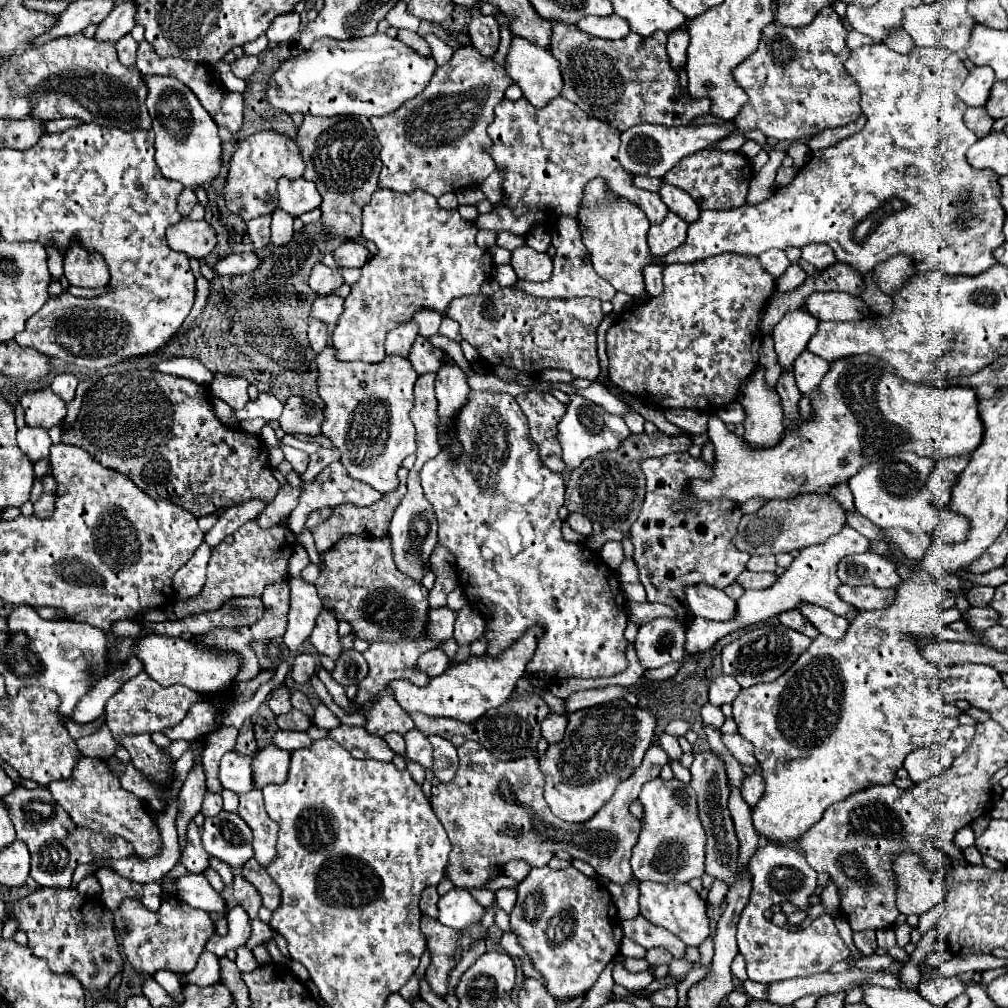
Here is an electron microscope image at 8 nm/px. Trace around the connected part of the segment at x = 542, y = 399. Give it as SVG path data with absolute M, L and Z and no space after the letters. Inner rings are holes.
M526 392L516 398L520 410L526 414L528 424L530 424L530 438L532 442L538 444L540 450L540 460L550 468L552 472L562 472L566 468L562 454L560 454L560 444L556 440L556 426L560 418L566 412L566 406L559 400L544 394L544 392Z

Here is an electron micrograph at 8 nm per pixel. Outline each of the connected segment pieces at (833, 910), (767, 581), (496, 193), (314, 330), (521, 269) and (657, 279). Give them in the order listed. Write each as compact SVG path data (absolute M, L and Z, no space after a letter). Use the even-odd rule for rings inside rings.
M832 880L827 881L827 886L823 890L823 892L820 894L821 897L821 904L826 907L825 913L829 915L838 915L839 912L839 905L840 900L838 896L838 890L836 888L836 885Z
M744 570L738 574L736 582L744 588L744 590L764 590L766 586L772 586L776 582L774 574L758 574L758 572L750 572Z
M492 172L482 184L480 184L480 190L484 192L484 196L494 204L498 202L498 198L502 198L502 192L498 190L498 186L502 184L502 174L498 172Z
M310 318L310 326L308 326L308 340L310 346L316 354L320 354L326 346L328 346L328 330L324 322L318 322L316 318Z
M520 246L512 252L512 268L518 280L546 282L552 274L552 258L548 254L538 254L530 246Z
M646 266L646 274L644 274L644 282L646 282L646 290L650 296L660 296L664 286L662 286L662 268L660 266Z

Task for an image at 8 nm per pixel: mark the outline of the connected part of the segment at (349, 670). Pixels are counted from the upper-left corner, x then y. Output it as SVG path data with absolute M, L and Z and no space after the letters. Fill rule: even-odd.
M350 650L350 654L342 654L336 660L334 670L330 672L330 676L338 684L342 684L344 688L358 684L366 674L368 674L368 664L366 664L364 656L360 652L356 652L356 650Z

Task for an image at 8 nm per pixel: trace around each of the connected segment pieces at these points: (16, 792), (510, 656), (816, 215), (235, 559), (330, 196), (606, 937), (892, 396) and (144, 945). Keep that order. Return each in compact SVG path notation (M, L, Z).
M16 786L10 794L2 798L6 802L6 810L10 810L10 820L16 828L16 838L22 840L32 856L32 870L30 876L38 880L42 888L46 886L62 886L70 888L72 874L78 864L88 864L100 858L130 858L134 854L134 848L124 838L110 838L90 834L86 830L78 830L74 822L70 822L70 816L54 802L48 788L34 788L26 790L22 786Z
M534 626L534 630L526 630L526 634L514 646L506 648L500 658L472 656L462 666L450 666L450 670L446 670L446 674L432 678L430 686L426 686L426 688L418 688L406 680L392 682L390 686L394 686L396 702L406 712L422 712L422 714L436 716L436 718L444 716L444 718L454 718L454 720L460 720L466 724L474 724L490 708L498 708L510 698L510 694L516 688L516 682L524 676L526 664L530 662L534 650L536 650L536 640L540 638L540 634L542 634L542 628Z
M870 44L870 46L862 46L858 50L854 50L850 54L850 58L844 62L846 70L856 78L858 86L860 86L860 108L862 114L866 116L866 124L860 132L840 140L838 144L826 148L826 150L818 150L812 152L810 160L804 164L804 168L798 170L796 178L788 184L788 186L778 186L774 188L774 194L770 198L766 198L760 204L744 204L740 208L732 208L732 210L704 210L700 214L700 218L696 222L690 224L688 228L688 238L682 246L678 246L678 250L670 252L668 256L662 257L664 266L674 264L674 262L698 262L716 254L724 254L724 252L732 252L732 254L740 254L740 256L760 256L762 252L770 250L770 248L778 248L778 250L786 250L790 246L806 246L810 242L824 242L828 244L834 252L836 252L836 260L846 262L850 266L856 266L860 274L866 274L868 270L872 270L878 262L884 262L886 258L904 252L908 256L914 258L916 262L916 270L918 272L928 272L928 270L938 270L942 268L944 274L966 274L966 276L978 276L984 270L988 270L990 266L994 266L994 256L992 252L1004 242L1004 234L1002 234L1002 224L1006 220L1004 210L1000 206L1000 184L998 184L998 174L994 174L992 170L974 170L968 162L964 152L978 140L976 134L972 130L966 128L962 116L966 112L966 104L958 100L956 90L958 86L962 86L962 82L968 76L968 70L964 66L964 62L960 60L958 54L948 52L948 50L938 50L938 48L912 48L908 54L898 54L894 50L890 50L886 44Z
M256 520L246 522L234 534L231 544L220 543L212 549L212 558L208 562L206 582L198 596L180 600L174 604L174 614L178 620L196 616L202 612L214 612L224 602L236 596L262 596L268 584L286 580L288 574L288 560L296 546L296 536L288 526L272 526L268 530L260 528Z
M304 116L304 122L296 134L296 142L302 150L302 158L306 164L302 178L312 180L322 196L320 210L322 210L324 236L326 238L358 238L362 234L362 208L378 190L378 174L382 168L380 146L370 120L362 116L332 116L332 118Z
M574 866L564 870L532 868L518 884L518 900L510 914L512 930L526 948L536 970L546 978L546 988L556 1000L586 994L606 964L616 956L622 926L608 890Z
M850 356L842 362L832 362L826 378L820 384L820 394L812 402L814 416L804 420L796 430L786 430L780 444L774 448L750 448L742 438L728 432L726 424L712 414L708 418L708 436L716 448L714 476L710 480L692 480L690 496L700 500L730 498L734 504L742 504L750 498L794 498L798 494L828 490L838 482L848 482L860 468L878 462L880 458L894 452L916 452L918 456L932 458L934 462L948 456L972 454L984 434L984 424L978 414L978 398L972 388L934 388L924 384L910 384L892 374L886 362L874 356Z
M176 896L174 902L162 902L158 912L150 912L142 906L142 902L128 898L118 910L114 910L114 924L122 938L122 946L130 964L138 972L148 976L158 970L170 970L178 974L194 970L204 944L214 934L214 922L210 920L210 916L202 914L202 910L186 906L186 902Z

